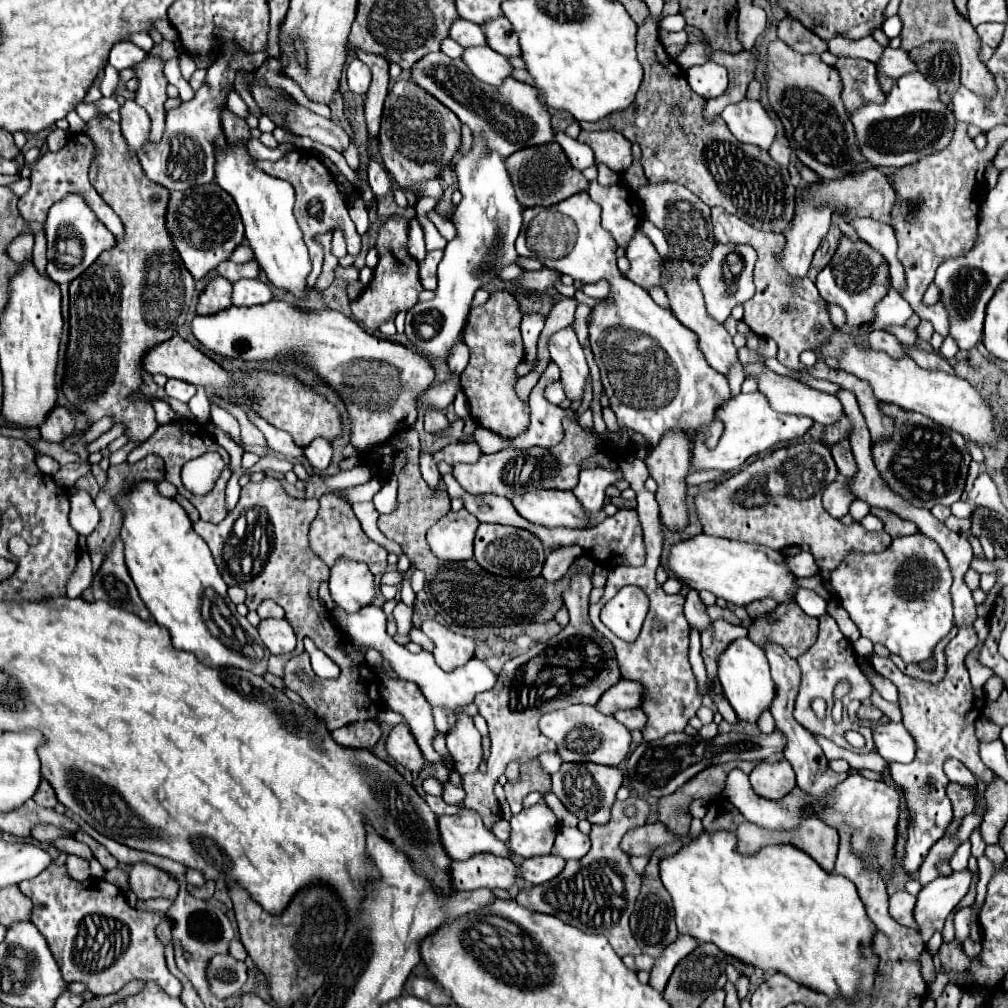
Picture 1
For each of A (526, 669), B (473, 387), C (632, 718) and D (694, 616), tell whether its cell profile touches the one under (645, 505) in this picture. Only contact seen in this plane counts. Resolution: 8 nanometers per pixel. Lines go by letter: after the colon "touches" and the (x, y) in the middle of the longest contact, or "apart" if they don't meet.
A: touches (606, 638)
B: apart
C: touches (646, 716)
D: touches (685, 616)

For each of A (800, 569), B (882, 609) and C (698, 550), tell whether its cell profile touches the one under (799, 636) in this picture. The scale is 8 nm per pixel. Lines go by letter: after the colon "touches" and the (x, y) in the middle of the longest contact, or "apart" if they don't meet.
A: apart
B: apart
C: touches (786, 602)

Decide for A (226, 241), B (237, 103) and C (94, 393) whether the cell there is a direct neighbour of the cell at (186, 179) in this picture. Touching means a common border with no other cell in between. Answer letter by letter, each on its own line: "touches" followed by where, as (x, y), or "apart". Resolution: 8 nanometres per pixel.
A: touches (193, 186)
B: touches (227, 97)
C: touches (150, 178)

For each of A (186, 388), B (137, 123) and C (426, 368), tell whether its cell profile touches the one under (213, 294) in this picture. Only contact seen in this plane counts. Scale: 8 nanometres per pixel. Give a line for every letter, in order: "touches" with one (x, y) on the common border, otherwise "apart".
A: apart
B: apart
C: touches (215, 313)

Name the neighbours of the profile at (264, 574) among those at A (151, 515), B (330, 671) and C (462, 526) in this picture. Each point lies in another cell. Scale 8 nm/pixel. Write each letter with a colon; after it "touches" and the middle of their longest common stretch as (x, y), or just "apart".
A: touches (211, 553)
B: touches (303, 642)
C: apart

